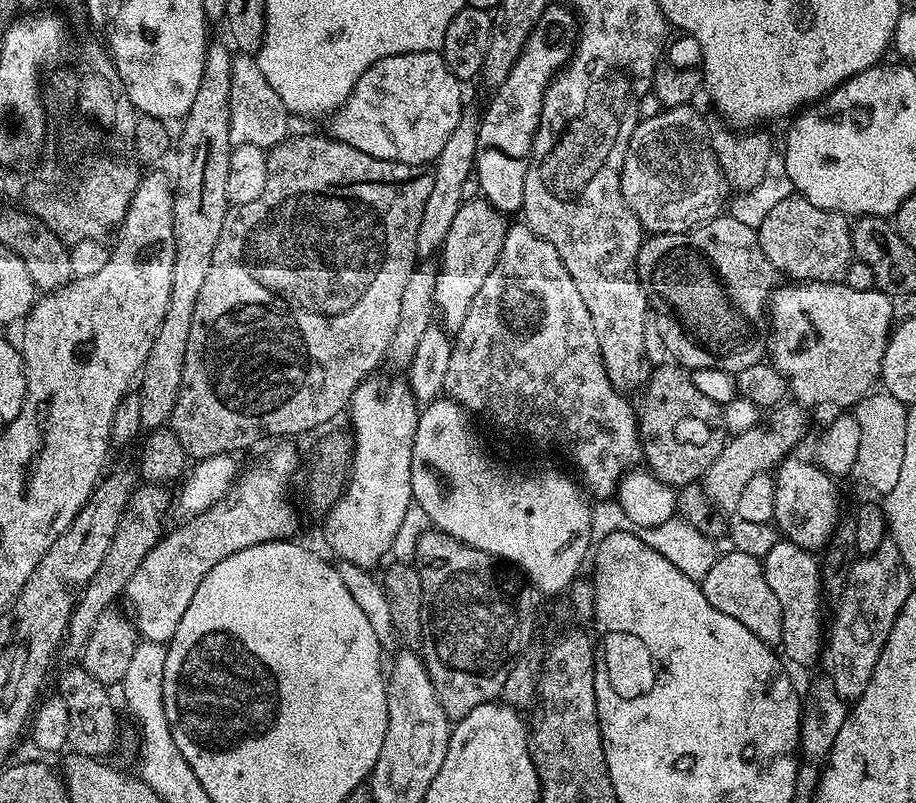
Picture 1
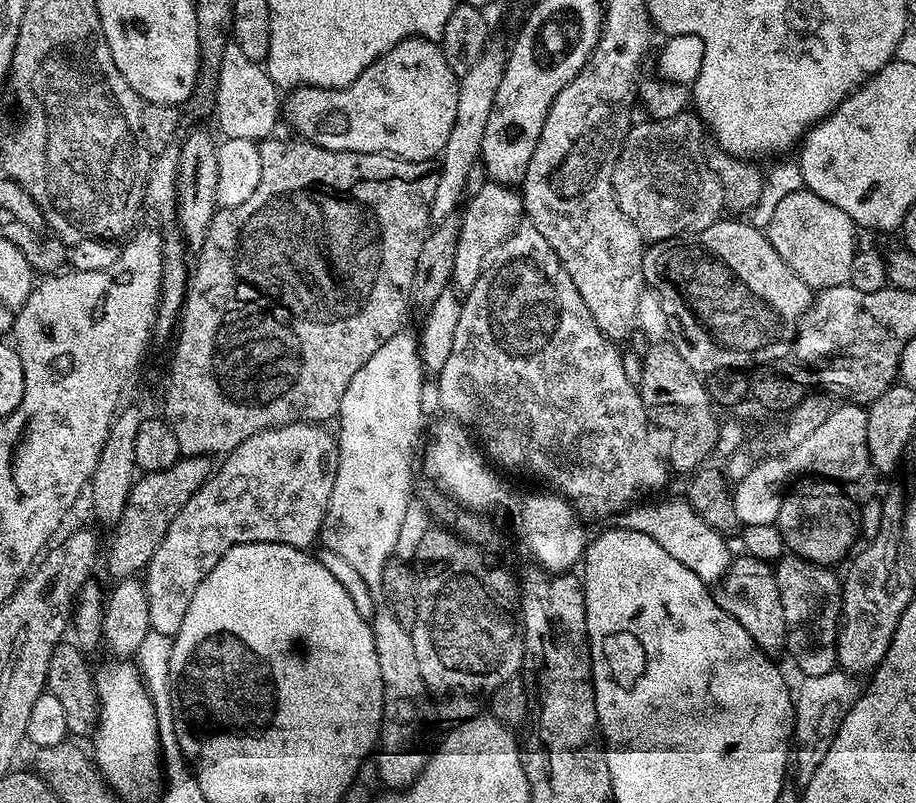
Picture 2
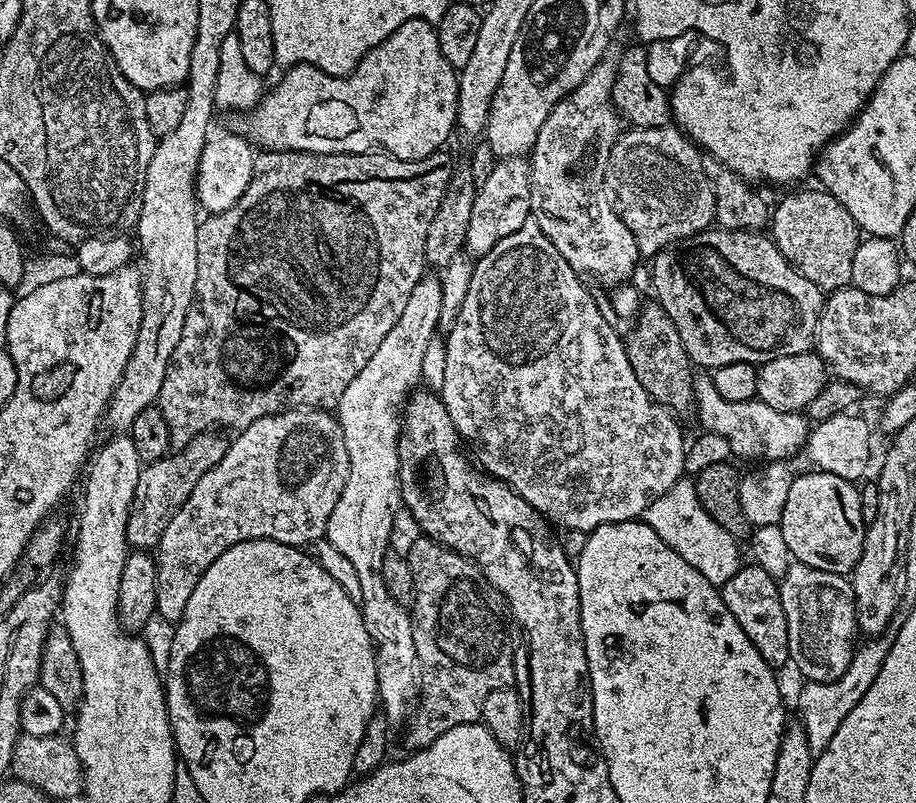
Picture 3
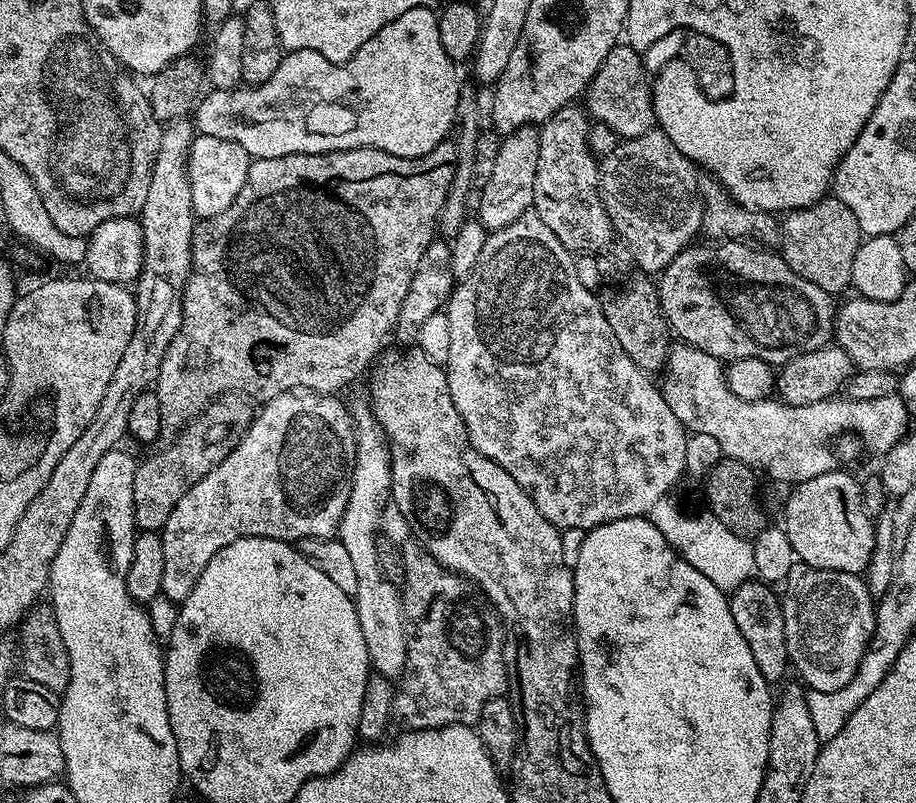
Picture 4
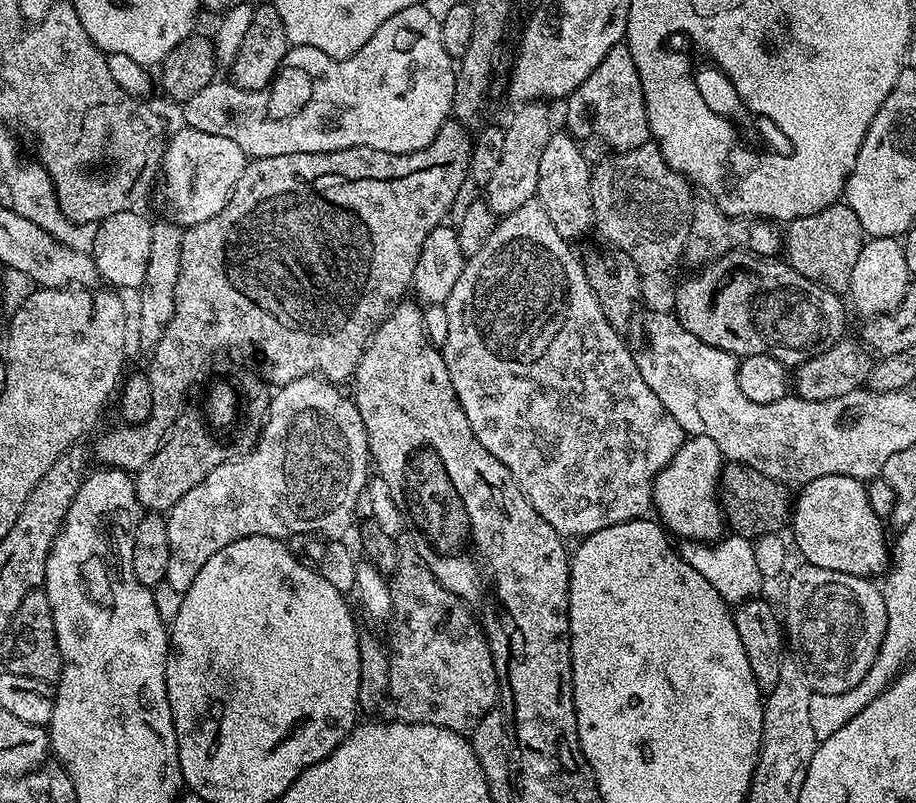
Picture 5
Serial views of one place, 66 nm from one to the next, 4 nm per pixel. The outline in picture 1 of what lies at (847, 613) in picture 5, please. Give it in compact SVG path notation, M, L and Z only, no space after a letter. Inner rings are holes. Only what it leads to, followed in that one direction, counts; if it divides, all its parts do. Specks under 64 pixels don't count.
M780 538L774 548L762 559L766 582L774 590L782 605L783 655L796 664L812 664L821 659L826 648L826 616L824 620L825 593L822 591L820 565L817 557L807 548L800 548L794 542Z

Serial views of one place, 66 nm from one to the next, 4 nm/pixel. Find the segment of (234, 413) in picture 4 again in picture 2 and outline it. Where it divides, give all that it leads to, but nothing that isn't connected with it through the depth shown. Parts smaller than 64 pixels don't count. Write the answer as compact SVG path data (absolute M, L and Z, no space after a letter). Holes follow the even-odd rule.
M187 456L181 457L178 463L166 470L145 472L133 483L122 518L118 518L111 529L112 541L106 544L108 572L113 581L125 580L127 576L136 576L147 569L150 558L154 558L154 550L158 550L158 546L162 546L162 538L166 538L170 522L208 480L213 470L209 457Z

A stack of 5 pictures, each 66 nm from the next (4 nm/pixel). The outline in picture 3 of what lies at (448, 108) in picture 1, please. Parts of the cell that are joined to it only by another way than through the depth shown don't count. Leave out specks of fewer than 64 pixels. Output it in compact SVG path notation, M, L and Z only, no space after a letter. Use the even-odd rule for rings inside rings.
M414 19L410 21L403 22L402 26L398 26L396 30L389 37L385 38L383 42L374 46L369 52L361 58L356 64L356 68L353 69L351 73L346 76L331 76L329 73L316 68L312 64L294 64L289 67L284 73L285 76L277 82L276 85L271 85L270 90L265 91L261 101L256 105L255 108L249 108L247 112L228 112L226 118L228 118L228 128L227 131L233 136L242 136L245 140L251 142L257 149L260 150L271 150L274 152L366 152L369 150L379 150L381 152L386 152L390 156L396 156L400 160L421 160L426 158L430 154L441 151L445 147L444 143L448 140L448 135L453 135L454 129L456 127L456 111L458 110L458 90L460 89L460 81L458 79L457 69L450 66L450 62L446 62L446 58L442 58L442 50L438 46L438 38L436 37L435 27L431 23L424 20Z

